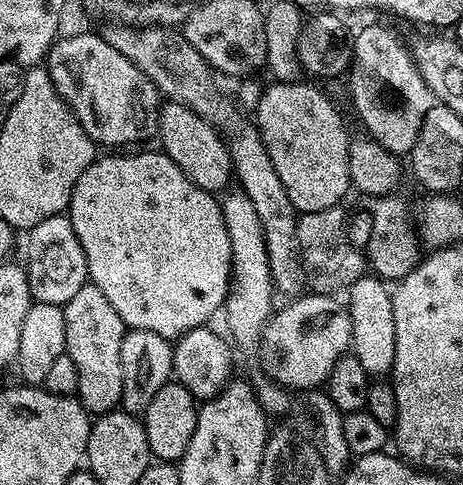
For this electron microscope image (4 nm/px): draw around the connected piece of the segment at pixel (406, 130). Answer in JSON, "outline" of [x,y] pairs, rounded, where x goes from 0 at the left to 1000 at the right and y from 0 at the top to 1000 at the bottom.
{"outline":[[[790,54],[767,68],[765,122],[756,126],[752,146],[752,194],[765,208],[765,227],[778,249],[790,258],[788,274],[819,293],[838,313],[857,322],[883,320],[886,307],[898,297],[898,280],[907,280],[907,256],[916,256],[916,239],[924,239],[924,223],[942,214],[933,181],[907,157],[903,134],[894,130],[892,109],[868,89],[868,78],[851,62],[834,54]]]}

